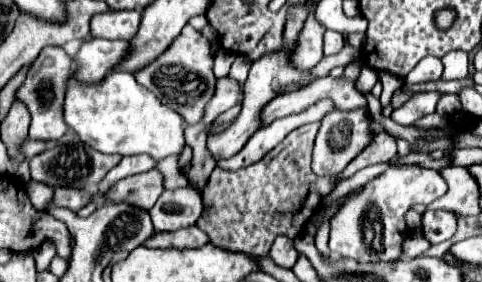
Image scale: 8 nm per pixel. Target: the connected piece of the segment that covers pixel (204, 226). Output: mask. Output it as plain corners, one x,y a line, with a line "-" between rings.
319,122
301,126
285,136
281,144
277,144
271,152
267,152
259,162
235,170
225,172
215,168
203,190
203,214
197,220
197,226
209,236
211,244
231,250
245,252
251,256
267,256
275,236
281,232
289,238
295,238
301,232
301,224
295,224
295,216
303,208
307,194
317,192
319,198
331,192
331,188
341,180
353,176
357,170
377,164
389,162
397,154
397,146
393,136
387,132
379,132
377,138
361,152
361,160
353,160
341,176
337,178
319,178
311,172
311,150
313,138
319,130

